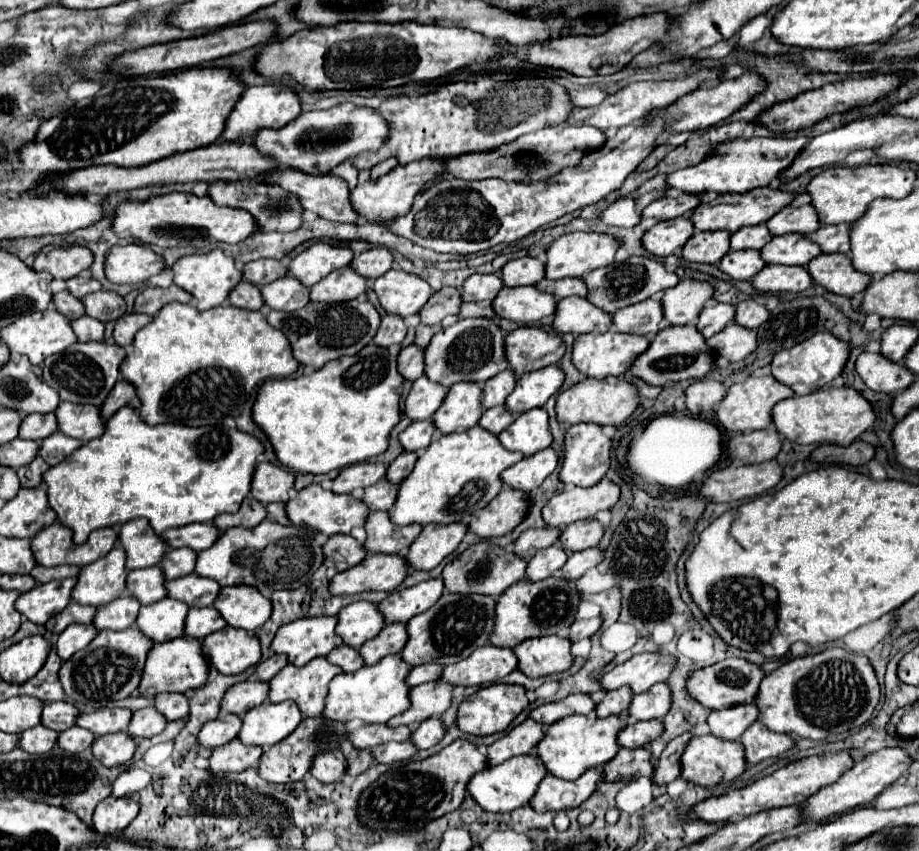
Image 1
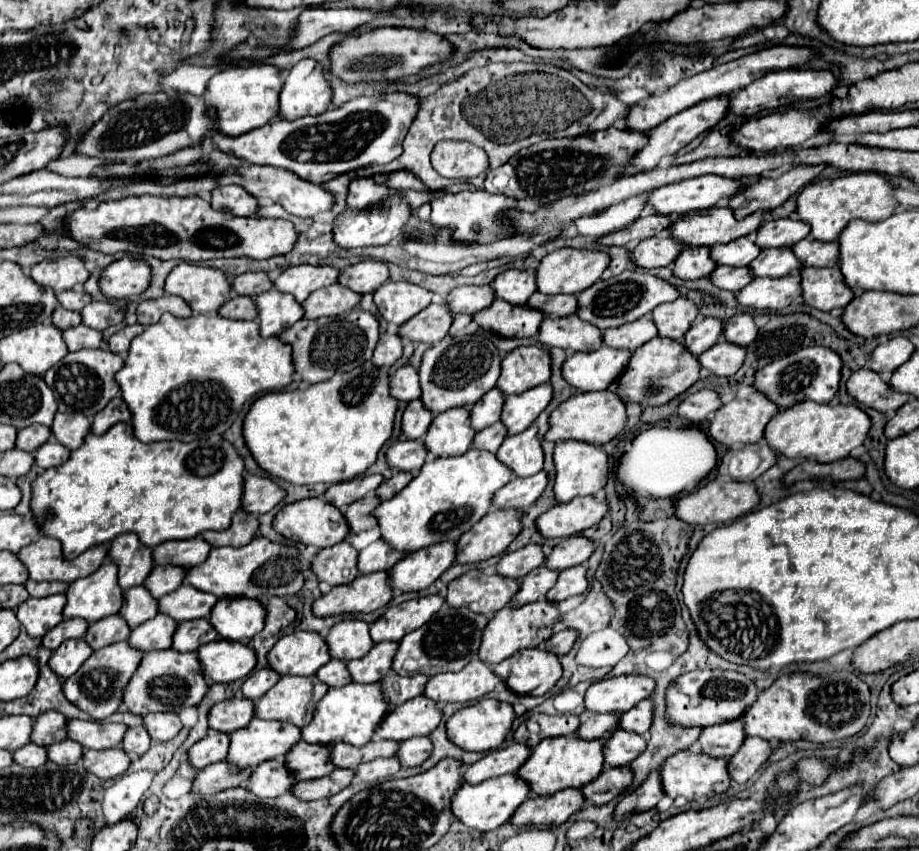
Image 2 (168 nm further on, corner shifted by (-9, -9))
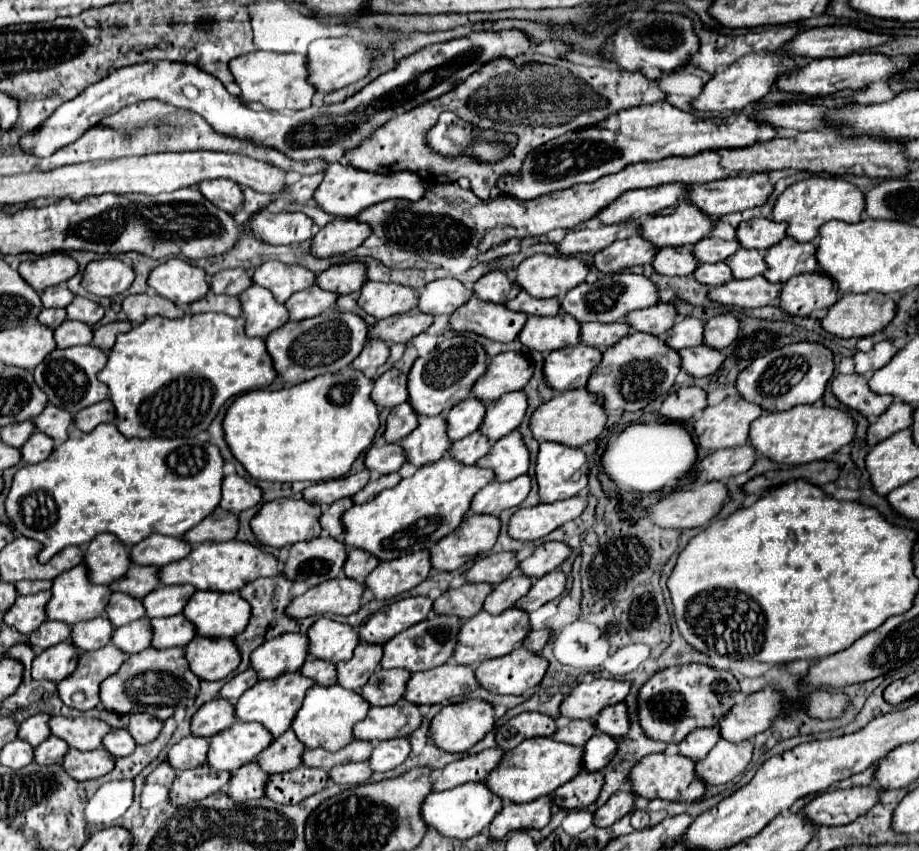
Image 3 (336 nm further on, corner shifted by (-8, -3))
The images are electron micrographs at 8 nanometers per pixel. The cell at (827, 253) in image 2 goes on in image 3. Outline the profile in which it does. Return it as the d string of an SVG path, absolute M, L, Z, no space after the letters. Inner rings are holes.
M787 236L779 244L767 250L765 262L769 268L763 276L769 282L785 284L789 278L797 274L815 272L817 270L815 252L817 252L817 246L813 242L797 242Z

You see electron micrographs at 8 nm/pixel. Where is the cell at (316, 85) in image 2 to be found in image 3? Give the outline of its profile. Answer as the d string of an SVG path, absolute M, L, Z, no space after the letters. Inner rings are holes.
M341 36L341 38L325 38L325 40L315 40L313 44L309 44L309 52L307 52L307 78L309 84L323 96L349 86L357 80L361 80L363 76L367 76L369 72L369 64L373 58L377 58L379 52L367 50L365 46L357 44L353 38L349 36Z

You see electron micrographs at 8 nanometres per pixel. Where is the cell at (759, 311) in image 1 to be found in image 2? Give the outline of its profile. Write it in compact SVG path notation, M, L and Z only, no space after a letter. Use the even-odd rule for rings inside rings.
M734 314L724 324L722 336L726 338L726 342L738 344L738 346L748 346L756 338L756 332L758 332L758 328L750 314Z

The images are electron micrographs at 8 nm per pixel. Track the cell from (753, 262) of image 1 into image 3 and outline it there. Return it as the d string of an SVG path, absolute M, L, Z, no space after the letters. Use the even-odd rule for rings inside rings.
M717 262L717 264L699 264L697 270L693 272L693 278L715 288L727 284L733 278L733 274L725 262Z

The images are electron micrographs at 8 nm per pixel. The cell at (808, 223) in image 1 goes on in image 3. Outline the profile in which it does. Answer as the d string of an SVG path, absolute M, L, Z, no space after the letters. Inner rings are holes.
M751 218L737 226L737 240L745 248L767 250L787 236L787 224L769 218Z

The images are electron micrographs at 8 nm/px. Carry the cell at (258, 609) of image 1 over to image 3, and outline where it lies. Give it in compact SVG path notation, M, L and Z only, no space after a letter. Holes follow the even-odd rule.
M195 592L183 614L195 624L199 636L235 638L249 624L251 608L237 592Z

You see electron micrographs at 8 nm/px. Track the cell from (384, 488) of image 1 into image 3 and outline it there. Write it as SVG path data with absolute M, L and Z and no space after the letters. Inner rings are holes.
M343 498L343 500L333 502L321 516L323 530L327 530L327 534L333 536L335 540L343 540L345 538L345 526L343 526L341 518L351 506L353 506L353 500L351 498Z

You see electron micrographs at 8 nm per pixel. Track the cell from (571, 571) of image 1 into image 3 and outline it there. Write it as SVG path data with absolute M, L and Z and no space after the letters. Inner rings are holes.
M553 570L549 574L545 574L543 578L539 578L533 588L515 604L527 612L533 612L537 608L541 608L545 602L559 598L565 592L567 586L567 576L561 570Z

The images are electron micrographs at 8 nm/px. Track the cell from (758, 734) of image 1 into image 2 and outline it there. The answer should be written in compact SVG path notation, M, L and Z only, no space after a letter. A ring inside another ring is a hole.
M746 738L746 742L740 746L740 750L728 760L728 774L732 776L732 782L744 784L748 782L754 772L768 760L772 754L772 748L762 738Z

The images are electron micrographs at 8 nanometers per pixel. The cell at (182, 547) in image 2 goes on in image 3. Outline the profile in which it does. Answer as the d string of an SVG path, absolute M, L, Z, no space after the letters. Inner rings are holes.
M153 534L145 538L141 544L131 548L131 560L133 564L143 566L165 566L171 562L181 560L183 556L189 556L191 544L183 538L169 538L163 534Z

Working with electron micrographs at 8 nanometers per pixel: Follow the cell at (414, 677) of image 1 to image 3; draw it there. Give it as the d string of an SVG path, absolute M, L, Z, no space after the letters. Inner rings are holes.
M377 668L369 682L363 686L361 694L365 696L365 700L371 706L389 706L395 704L397 700L403 698L407 682L409 682L411 672L403 670L403 668L393 668L393 670L385 670L385 668Z

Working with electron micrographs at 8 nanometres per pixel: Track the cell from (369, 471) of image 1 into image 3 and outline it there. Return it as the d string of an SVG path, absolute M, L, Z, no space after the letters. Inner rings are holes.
M369 470L345 476L345 478L335 478L335 480L327 480L327 482L319 482L313 484L309 488L305 488L303 498L307 502L313 504L333 504L345 496L353 496L357 494L365 484L369 482Z

